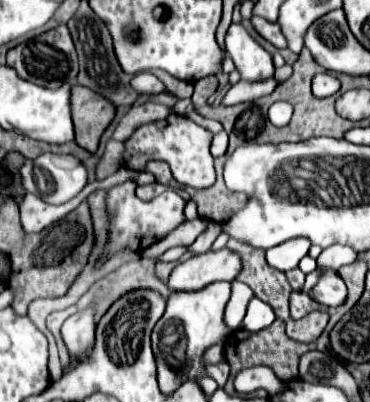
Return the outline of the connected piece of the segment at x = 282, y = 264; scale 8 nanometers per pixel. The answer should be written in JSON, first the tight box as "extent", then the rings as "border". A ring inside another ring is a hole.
{"extent":[267,238,311,270],"border":[[[293,238],[289,242],[283,242],[281,246],[267,250],[267,262],[269,266],[277,270],[293,270],[301,262],[303,256],[307,256],[311,242],[307,238]]]}

